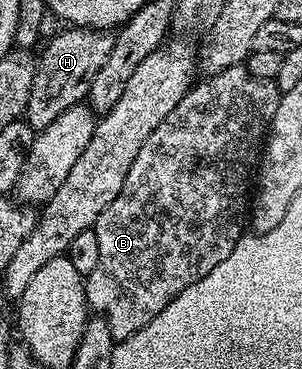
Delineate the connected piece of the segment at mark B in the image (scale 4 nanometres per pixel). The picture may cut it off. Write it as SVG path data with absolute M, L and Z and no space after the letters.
M244 66L223 68L221 72L216 72L213 76L201 79L201 81L201 84L196 82L189 87L188 91L184 93L182 102L178 102L178 106L174 110L170 110L168 118L155 128L150 134L150 138L146 138L142 150L138 150L138 158L134 158L134 162L130 166L130 174L126 174L126 182L118 194L118 198L114 198L114 202L110 202L110 206L106 206L106 210L102 210L96 223L95 230L98 234L99 247L98 263L84 280L84 293L88 299L89 309L104 317L106 326L110 326L112 339L117 342L130 338L130 334L138 334L138 330L142 330L142 326L149 324L162 310L166 310L166 306L170 306L170 302L174 302L174 298L178 298L178 294L182 294L182 290L186 290L186 286L194 286L194 282L206 278L206 274L210 274L210 270L214 270L214 266L218 266L218 262L226 262L230 250L234 250L234 246L246 232L244 220L246 224L246 217L250 212L250 189L254 184L254 165L257 163L258 153L265 143L266 133L273 123L271 120L275 118L276 111L280 108L282 93L273 81L254 78Z

